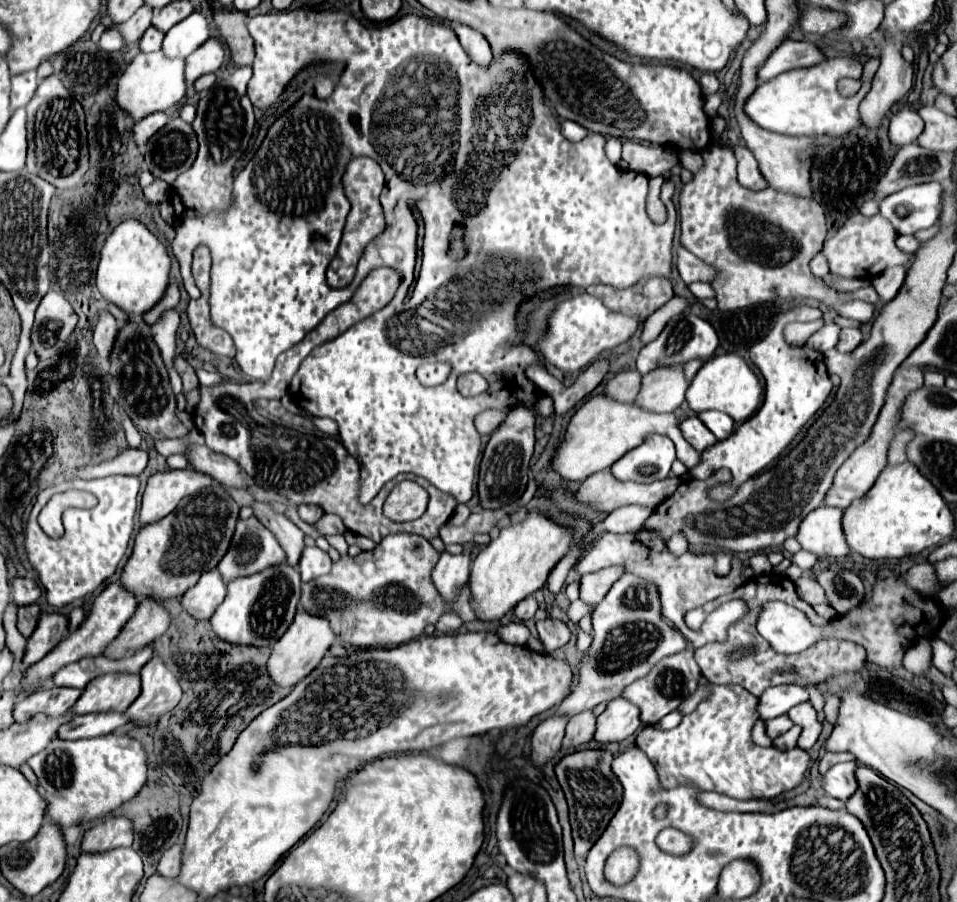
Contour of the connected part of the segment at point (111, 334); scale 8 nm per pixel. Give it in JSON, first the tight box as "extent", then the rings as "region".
{"extent":[93,310,117,358],"region":[[[101,310],[99,316],[97,316],[97,326],[95,326],[95,332],[93,332],[93,344],[99,352],[101,358],[109,358],[109,352],[111,352],[111,346],[113,346],[113,340],[117,336],[117,320],[111,316],[109,310]]]}

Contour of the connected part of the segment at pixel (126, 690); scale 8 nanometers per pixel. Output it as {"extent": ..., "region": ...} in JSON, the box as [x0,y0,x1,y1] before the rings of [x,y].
{"extent":[71,674,141,714],"region":[[[103,674],[93,678],[77,704],[71,708],[75,714],[91,714],[91,712],[107,712],[127,710],[141,692],[139,674]]]}

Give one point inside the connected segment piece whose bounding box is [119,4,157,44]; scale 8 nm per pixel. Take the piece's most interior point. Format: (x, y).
(134, 28)

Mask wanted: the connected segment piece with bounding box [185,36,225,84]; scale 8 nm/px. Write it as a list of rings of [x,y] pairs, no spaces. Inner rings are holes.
[[[213,36],[187,58],[187,70],[185,70],[187,82],[193,84],[193,80],[197,80],[199,76],[217,72],[223,66],[223,62],[225,62],[225,44],[221,38]]]

